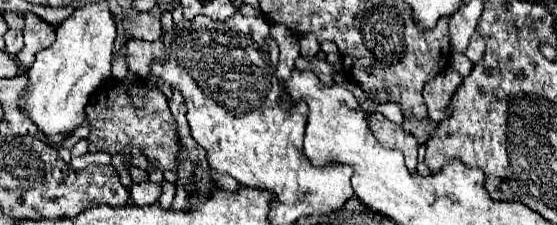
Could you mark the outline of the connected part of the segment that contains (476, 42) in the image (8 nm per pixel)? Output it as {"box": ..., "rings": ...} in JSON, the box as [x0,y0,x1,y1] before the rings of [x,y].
{"box":[464,32,484,64],"rings":[[[478,32],[472,34],[470,44],[468,44],[468,50],[466,50],[464,54],[466,54],[474,64],[482,60],[482,54],[484,54],[484,40],[482,40],[482,36],[480,36]]]}

